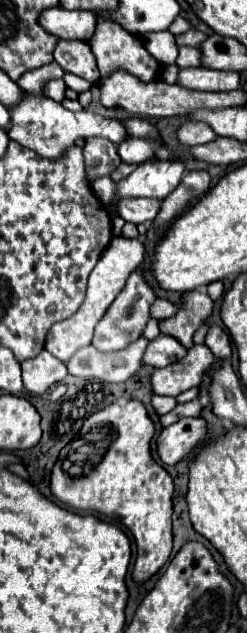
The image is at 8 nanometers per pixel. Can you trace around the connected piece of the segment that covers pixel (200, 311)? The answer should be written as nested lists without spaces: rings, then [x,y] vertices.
[[[189,291],[181,295],[177,313],[165,321],[159,321],[159,331],[163,335],[171,335],[173,339],[177,339],[181,345],[185,345],[185,349],[191,349],[191,337],[197,331],[197,327],[203,325],[203,321],[211,315],[211,309],[213,301],[205,291]]]

